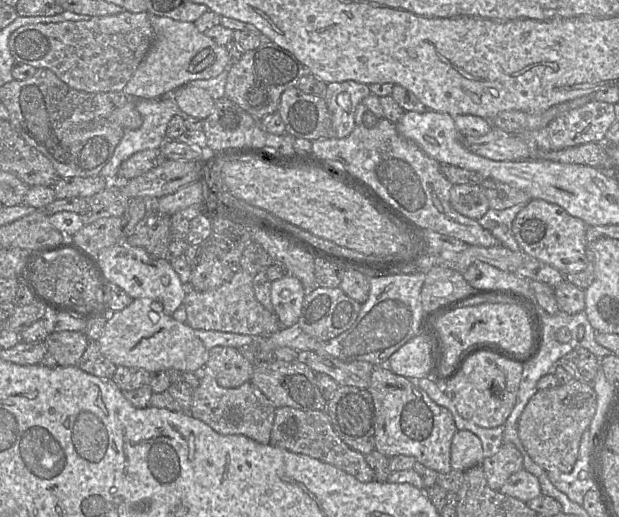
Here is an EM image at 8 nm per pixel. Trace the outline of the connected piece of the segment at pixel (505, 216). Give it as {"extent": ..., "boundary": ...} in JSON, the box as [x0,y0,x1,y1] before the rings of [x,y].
{"extent":[479,204,527,251],"boundary":[[[517,204],[504,210],[489,209],[487,213],[479,220],[479,224],[489,230],[492,235],[497,238],[501,245],[512,250],[520,251],[521,248],[517,243],[513,231],[512,224],[517,214],[525,208],[527,204]]]}

